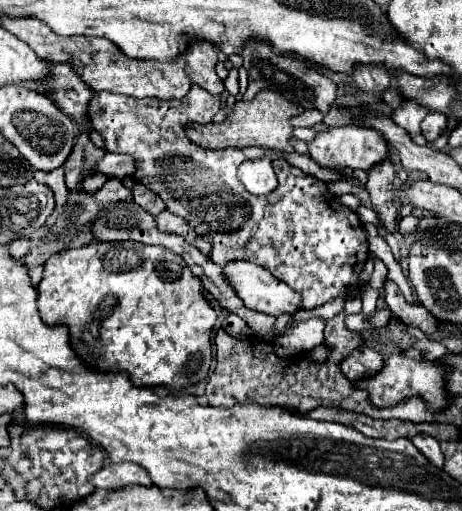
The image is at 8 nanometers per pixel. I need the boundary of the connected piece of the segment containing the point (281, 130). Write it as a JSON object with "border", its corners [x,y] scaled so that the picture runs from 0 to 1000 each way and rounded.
{"border":[[[569,174],[565,182],[552,186],[548,198],[513,198],[504,221],[483,237],[483,241],[448,241],[431,245],[418,241],[405,249],[405,268],[444,288],[444,292],[491,292],[491,288],[574,288],[574,292],[613,292],[613,295],[639,295],[626,280],[634,268],[634,245],[630,229],[652,225],[656,213],[626,202],[613,186],[600,178]]]}

